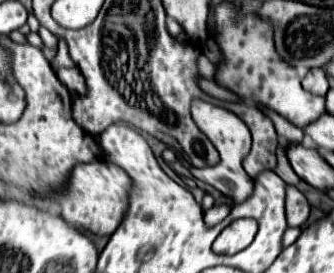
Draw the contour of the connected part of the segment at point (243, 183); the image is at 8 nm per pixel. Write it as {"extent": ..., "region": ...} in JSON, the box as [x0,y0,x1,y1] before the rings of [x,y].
{"extent":[191,98,253,204],"region":[[[193,98],[191,102],[191,114],[193,114],[193,120],[195,124],[199,126],[199,130],[209,138],[213,140],[213,146],[217,148],[217,152],[221,154],[221,162],[215,164],[215,166],[207,166],[207,168],[191,168],[191,176],[193,178],[199,178],[207,184],[211,184],[213,188],[217,188],[221,194],[233,198],[235,204],[247,200],[253,192],[253,180],[247,176],[247,172],[243,170],[241,162],[243,158],[247,156],[247,150],[251,148],[251,132],[249,128],[245,126],[245,122],[241,118],[237,118],[233,112],[225,110],[225,108],[219,108],[219,106],[213,106],[213,104],[207,104],[203,102],[201,98]]]}

